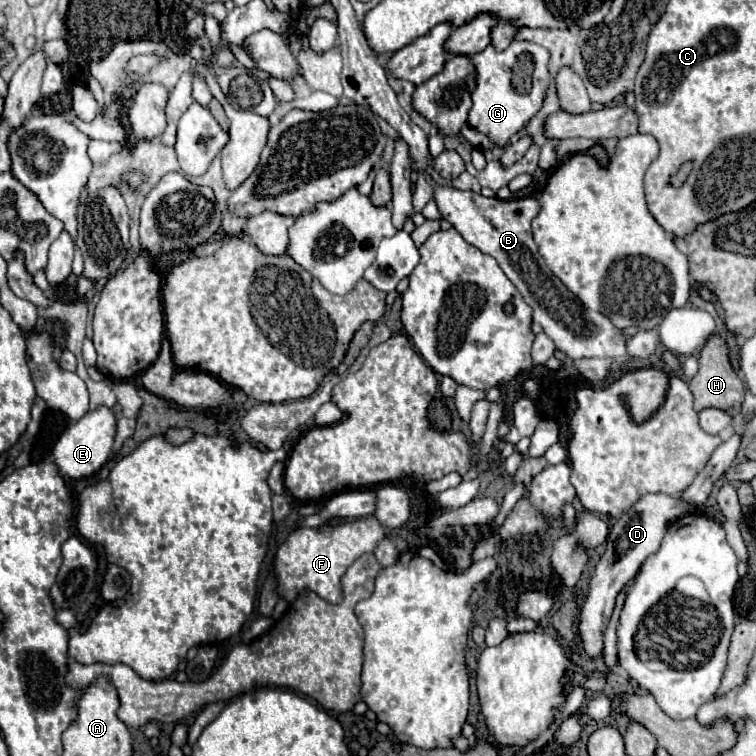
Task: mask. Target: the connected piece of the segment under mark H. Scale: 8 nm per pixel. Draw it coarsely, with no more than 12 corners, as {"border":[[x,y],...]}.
{"border":[[712,335],[690,381],[694,411],[716,407],[736,417],[744,383],[726,341]]}

